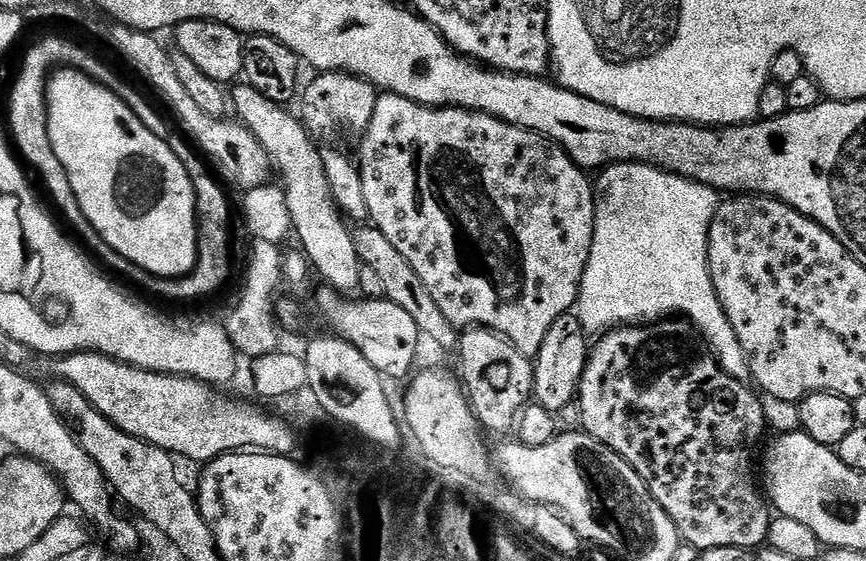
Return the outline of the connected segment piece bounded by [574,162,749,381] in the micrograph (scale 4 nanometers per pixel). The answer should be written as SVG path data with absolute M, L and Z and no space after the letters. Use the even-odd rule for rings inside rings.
M610 164L599 176L594 238L574 309L584 331L603 334L621 326L659 322L679 314L696 325L726 374L735 380L747 381L748 359L742 350L742 342L738 340L738 334L734 334L734 326L730 326L726 314L714 306L708 235L718 207L717 189L699 184L697 180L687 180L674 172L665 172L655 164Z

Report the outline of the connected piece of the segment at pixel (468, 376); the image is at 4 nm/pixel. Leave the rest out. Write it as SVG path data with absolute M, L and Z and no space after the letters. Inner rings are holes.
M469 328L458 336L459 379L466 387L476 419L492 432L508 432L517 427L520 412L533 399L533 361L524 356L502 334L489 328Z

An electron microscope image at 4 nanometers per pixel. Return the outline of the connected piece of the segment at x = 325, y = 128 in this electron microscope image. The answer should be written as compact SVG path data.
M322 72L313 77L308 85L303 85L302 95L299 97L298 115L304 127L320 142L340 142L336 140L351 132L359 133L374 114L378 95L376 85L369 80L361 80L358 76L351 76L348 72Z

